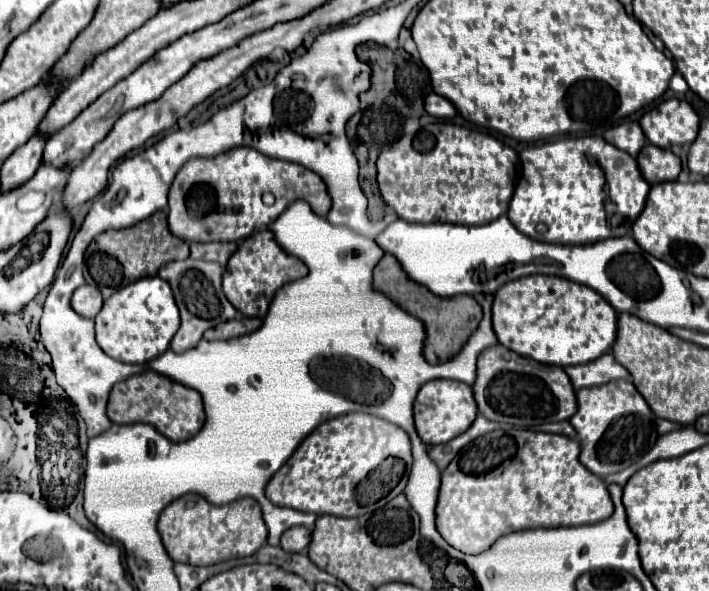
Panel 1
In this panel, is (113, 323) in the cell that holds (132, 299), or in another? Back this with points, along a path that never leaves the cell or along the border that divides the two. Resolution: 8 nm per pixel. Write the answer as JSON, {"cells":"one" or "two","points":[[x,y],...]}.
{"cells":"one","points":[[126,311],[119,314],[115,322]]}

